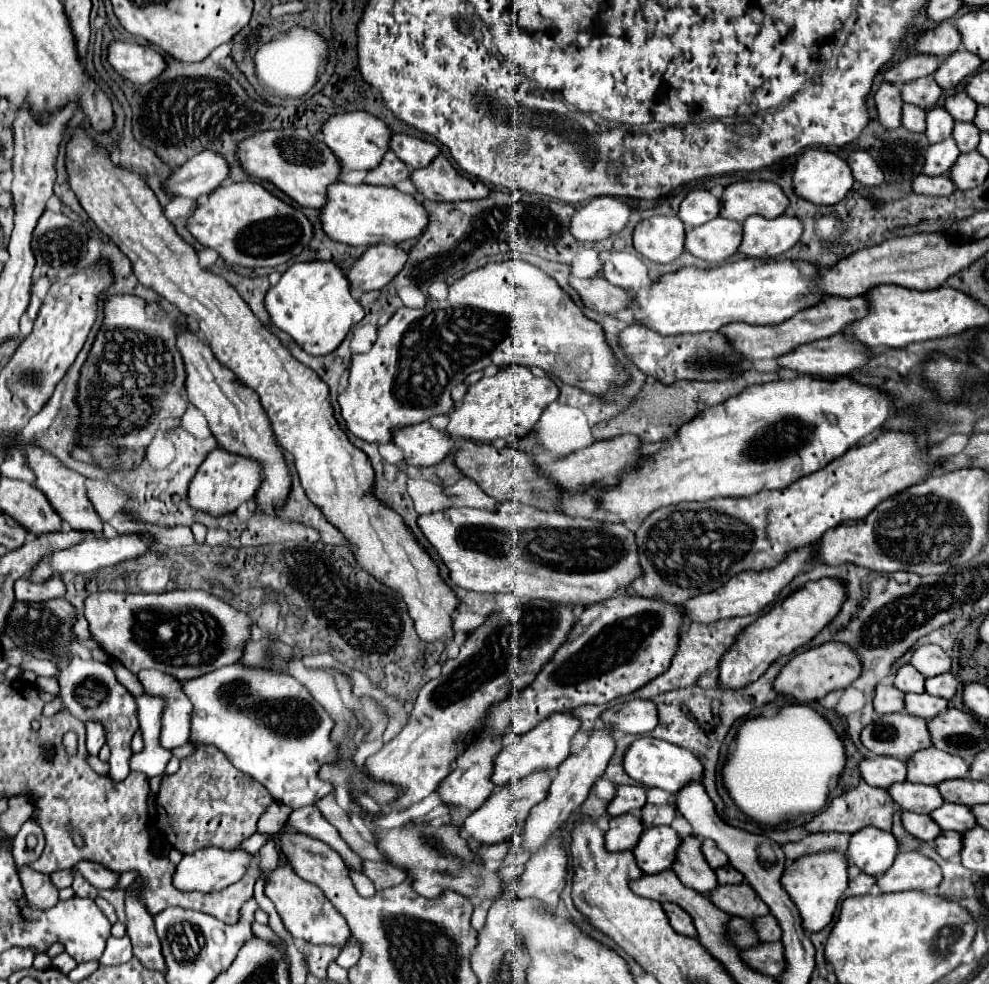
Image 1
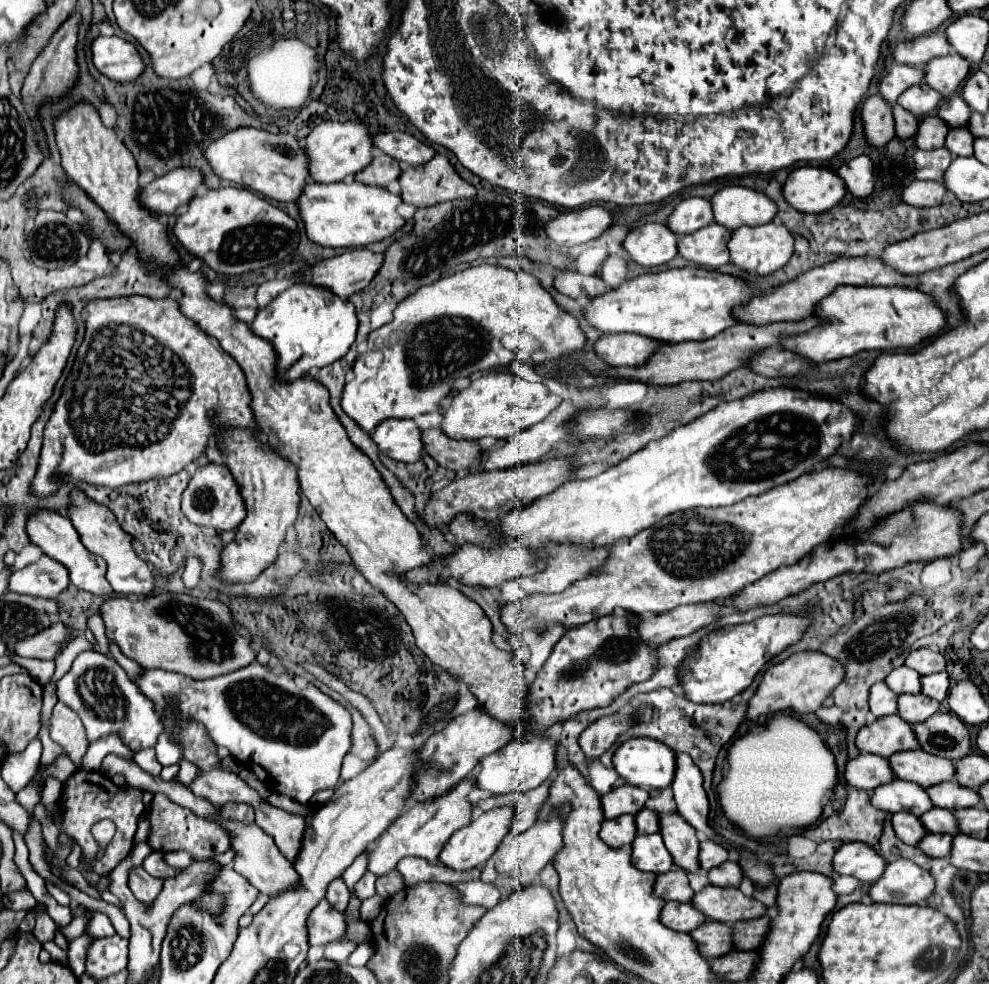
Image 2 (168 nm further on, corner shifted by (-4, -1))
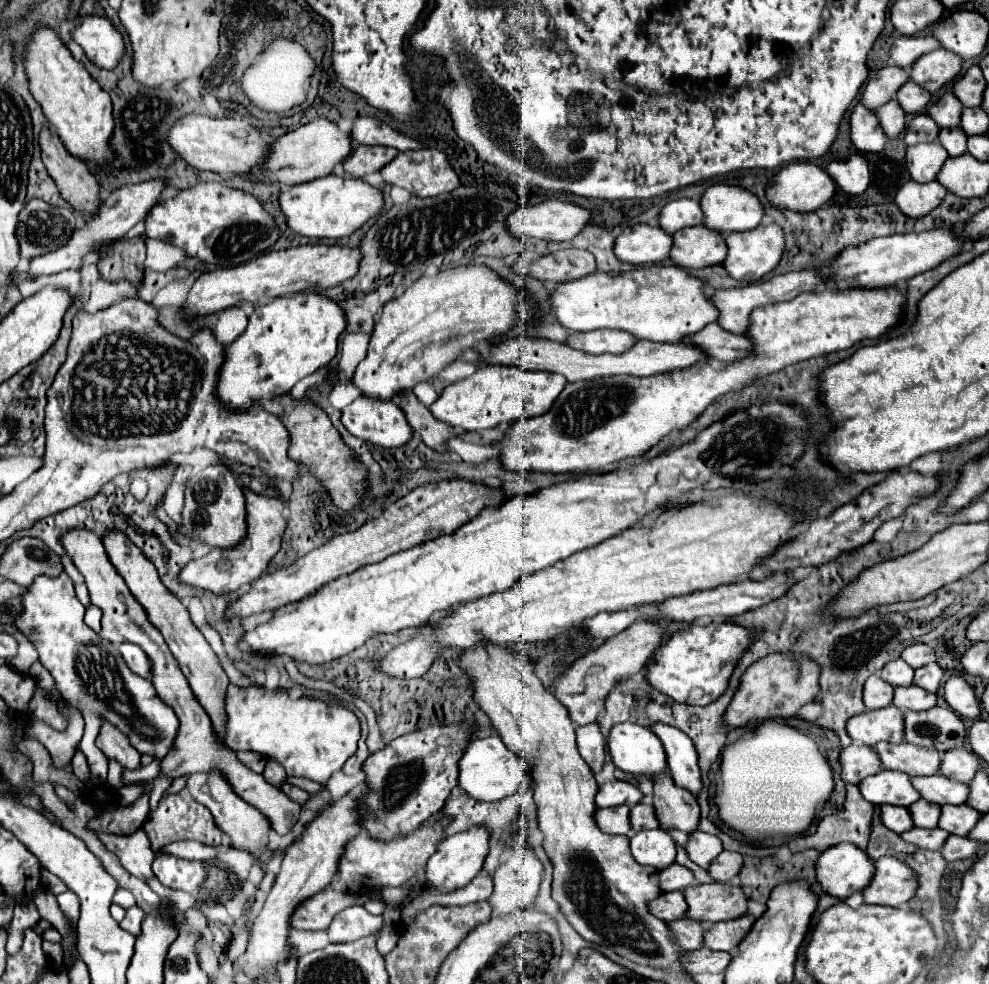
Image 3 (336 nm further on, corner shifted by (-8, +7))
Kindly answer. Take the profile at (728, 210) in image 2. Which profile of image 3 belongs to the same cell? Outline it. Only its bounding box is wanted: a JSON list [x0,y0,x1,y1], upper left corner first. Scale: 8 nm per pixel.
[701,184,763,234]

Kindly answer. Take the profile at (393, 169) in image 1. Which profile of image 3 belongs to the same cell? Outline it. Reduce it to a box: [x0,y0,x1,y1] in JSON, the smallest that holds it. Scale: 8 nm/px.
[345,144,399,178]

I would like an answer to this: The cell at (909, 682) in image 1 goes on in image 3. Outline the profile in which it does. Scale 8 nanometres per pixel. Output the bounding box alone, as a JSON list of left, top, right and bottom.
[881,660,915,686]

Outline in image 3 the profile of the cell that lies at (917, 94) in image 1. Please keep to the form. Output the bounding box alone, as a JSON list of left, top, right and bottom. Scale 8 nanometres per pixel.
[897,80,931,114]

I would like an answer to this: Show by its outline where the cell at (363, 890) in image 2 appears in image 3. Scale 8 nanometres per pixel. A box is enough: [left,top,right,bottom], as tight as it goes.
[327,904,383,944]

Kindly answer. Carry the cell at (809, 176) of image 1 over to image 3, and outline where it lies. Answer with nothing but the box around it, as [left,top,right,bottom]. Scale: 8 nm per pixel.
[767,162,835,212]

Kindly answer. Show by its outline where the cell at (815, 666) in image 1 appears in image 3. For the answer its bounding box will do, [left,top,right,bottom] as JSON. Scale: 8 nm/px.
[725,654,821,728]

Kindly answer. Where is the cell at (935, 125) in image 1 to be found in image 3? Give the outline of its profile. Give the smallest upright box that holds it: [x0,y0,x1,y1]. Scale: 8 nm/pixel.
[905,114,939,146]

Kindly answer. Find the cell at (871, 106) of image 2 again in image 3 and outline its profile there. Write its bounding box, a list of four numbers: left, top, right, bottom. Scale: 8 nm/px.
[851,102,887,152]

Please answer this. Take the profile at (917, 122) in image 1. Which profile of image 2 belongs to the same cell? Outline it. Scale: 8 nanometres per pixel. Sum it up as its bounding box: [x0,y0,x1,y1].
[893,104,917,138]

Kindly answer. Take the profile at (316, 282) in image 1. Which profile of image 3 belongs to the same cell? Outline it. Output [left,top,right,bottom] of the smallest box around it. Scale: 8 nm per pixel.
[217,292,345,410]

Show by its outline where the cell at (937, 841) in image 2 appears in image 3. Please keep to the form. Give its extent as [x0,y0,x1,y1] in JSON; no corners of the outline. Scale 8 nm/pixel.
[901,828,949,850]

